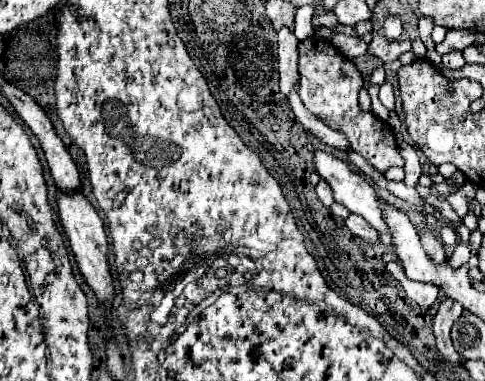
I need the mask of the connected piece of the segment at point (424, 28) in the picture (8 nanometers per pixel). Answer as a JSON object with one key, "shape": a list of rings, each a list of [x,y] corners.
{"shape":[[[422,16],[419,19],[418,27],[420,33],[420,39],[424,42],[427,50],[433,50],[435,48],[435,43],[432,40],[431,33],[434,28],[434,23],[432,18]]]}

